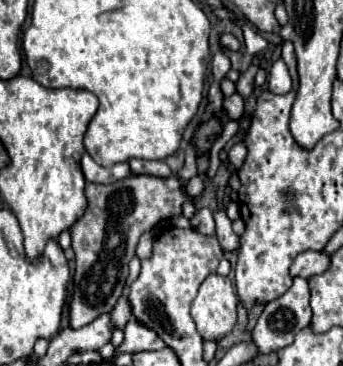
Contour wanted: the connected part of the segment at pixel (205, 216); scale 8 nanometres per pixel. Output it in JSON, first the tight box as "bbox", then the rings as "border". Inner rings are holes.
{"bbox":[191,209,215,235],"border":[[[197,209],[197,213],[191,217],[191,225],[199,233],[215,235],[215,221],[213,221],[213,213],[209,209]]]}

